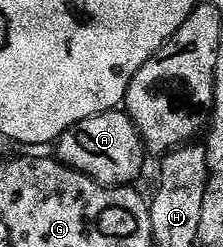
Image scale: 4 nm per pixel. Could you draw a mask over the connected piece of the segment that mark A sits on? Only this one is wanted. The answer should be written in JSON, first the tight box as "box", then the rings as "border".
{"box":[55,109,147,186],"border":[[[124,109],[108,110],[99,116],[91,116],[72,126],[55,143],[55,157],[64,166],[85,174],[104,186],[127,186],[136,183],[145,166],[147,151],[141,134]]]}

